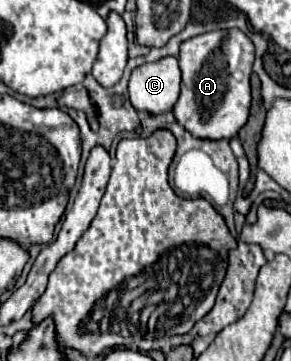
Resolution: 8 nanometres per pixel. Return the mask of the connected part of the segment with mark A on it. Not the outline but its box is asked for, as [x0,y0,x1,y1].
[173,31,255,141]

